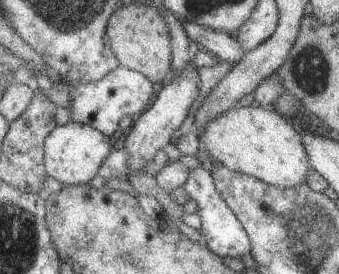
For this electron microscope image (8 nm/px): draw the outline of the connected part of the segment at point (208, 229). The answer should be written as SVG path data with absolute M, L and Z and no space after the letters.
M202 165L192 169L183 187L191 199L198 203L199 211L197 213L203 220L200 232L204 242L212 252L215 252L219 257L230 256L234 258L251 254L251 236L248 234L247 228L244 228L240 217L236 216L236 213L230 208L227 200L219 191L215 183L215 176L212 176L210 171L208 172Z

